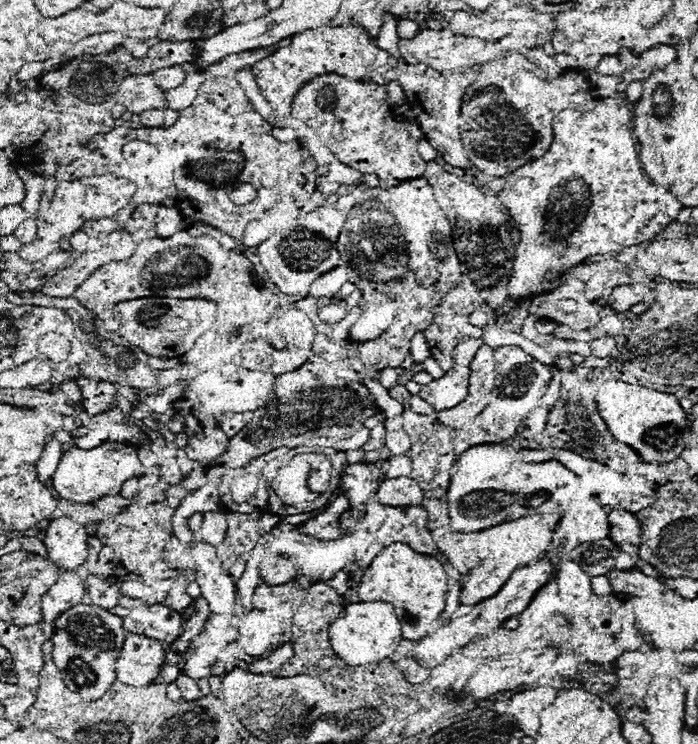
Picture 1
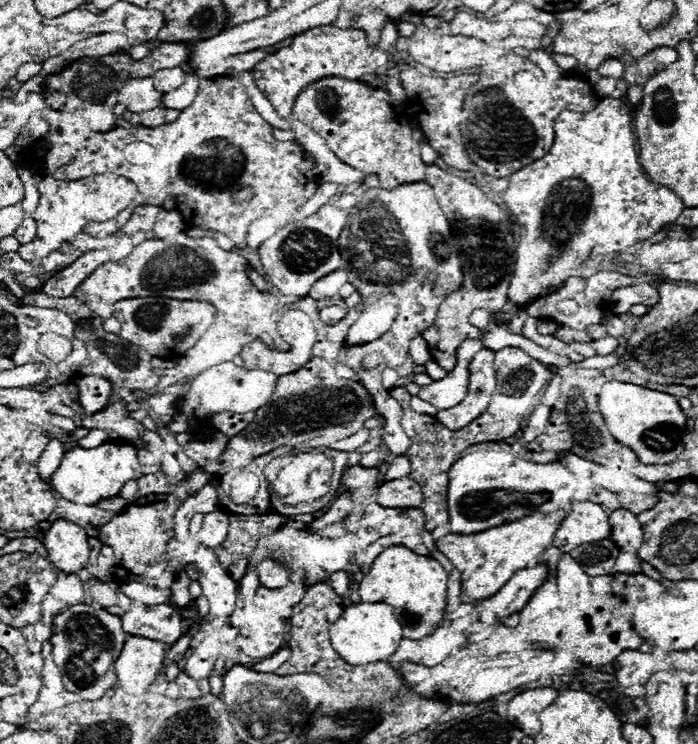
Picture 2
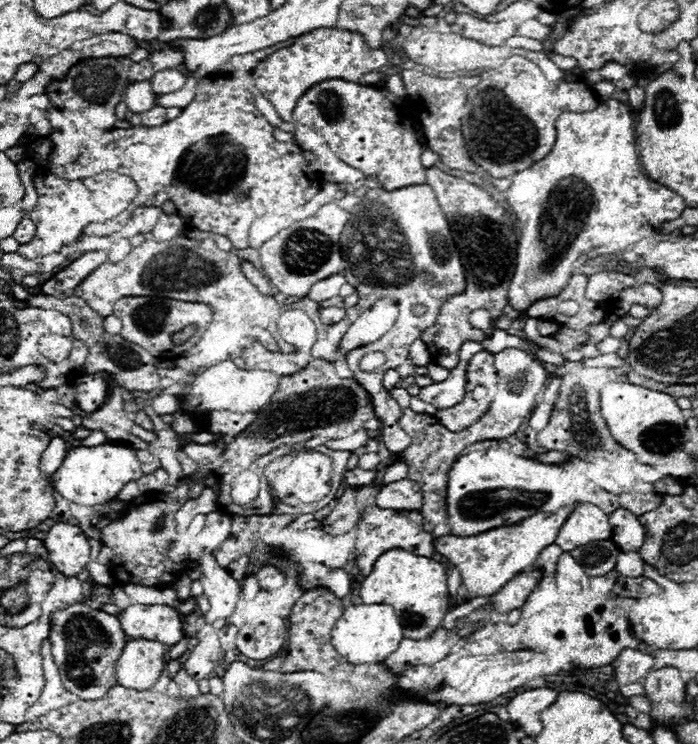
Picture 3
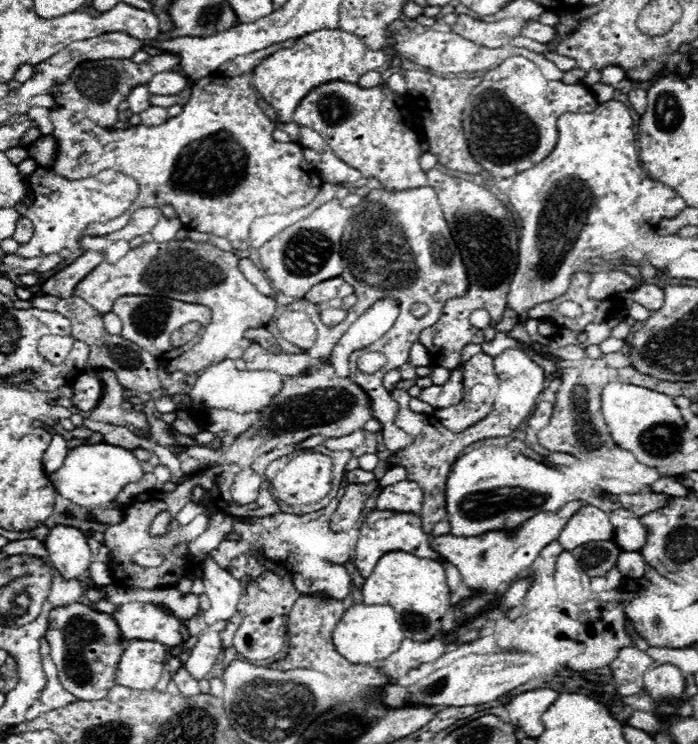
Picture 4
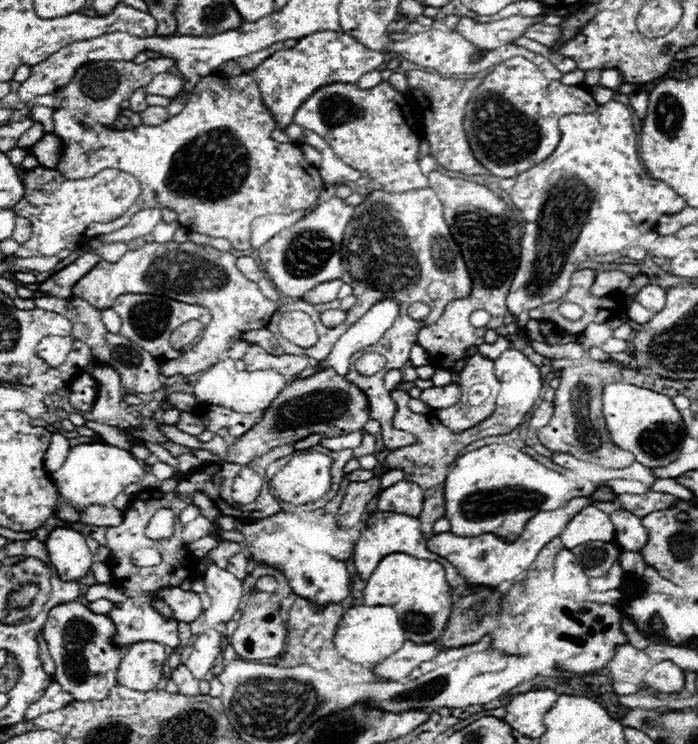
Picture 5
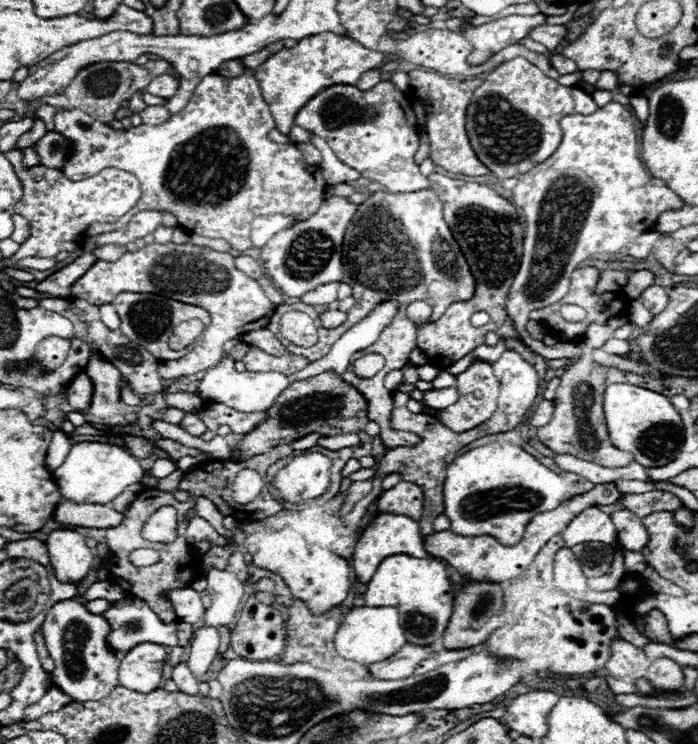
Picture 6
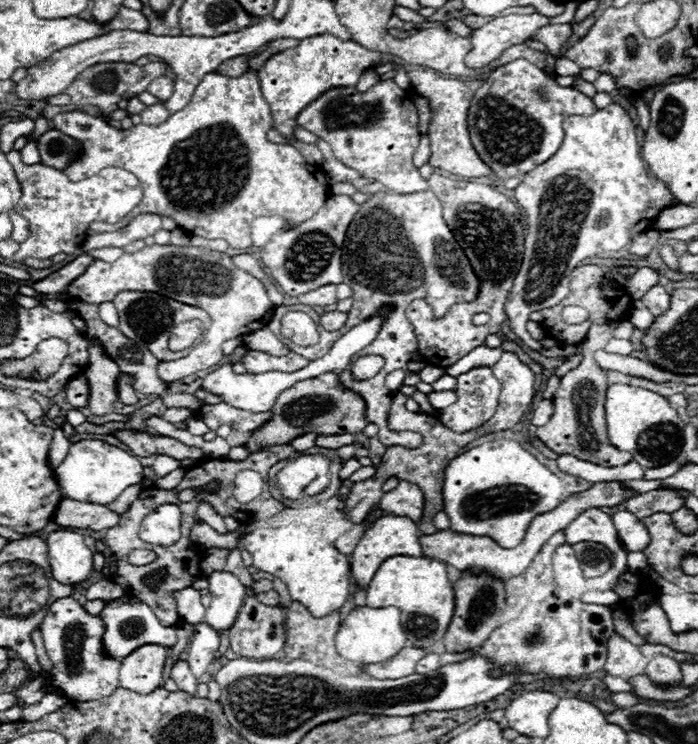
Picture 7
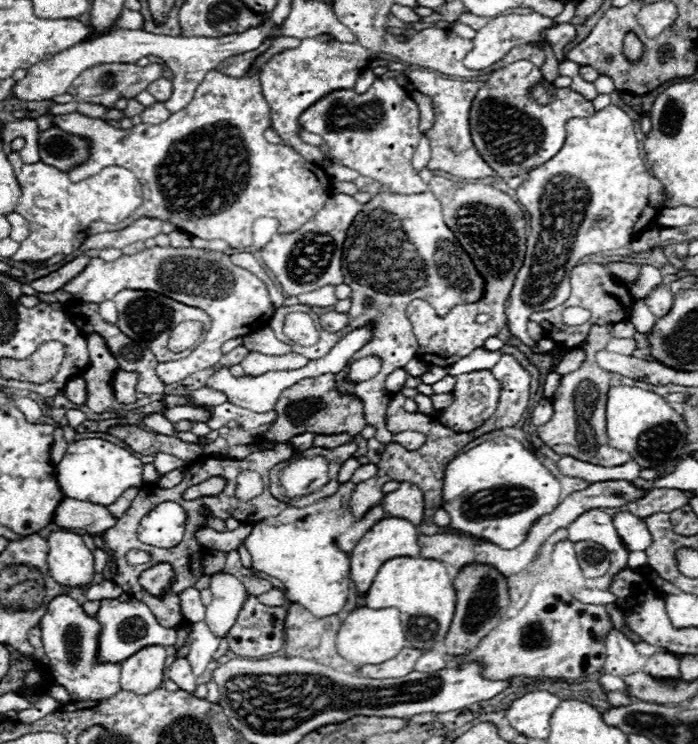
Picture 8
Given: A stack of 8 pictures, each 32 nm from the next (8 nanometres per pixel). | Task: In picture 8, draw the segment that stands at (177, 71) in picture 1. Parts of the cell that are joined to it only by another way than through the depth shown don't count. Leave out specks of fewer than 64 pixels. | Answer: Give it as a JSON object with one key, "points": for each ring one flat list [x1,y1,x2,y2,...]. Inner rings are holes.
{"points":[[158,78,158,80,154,80,150,86,148,86,148,92,156,98,156,100,160,100,160,102,166,102,170,96,172,96,172,80,168,80,168,78]]}

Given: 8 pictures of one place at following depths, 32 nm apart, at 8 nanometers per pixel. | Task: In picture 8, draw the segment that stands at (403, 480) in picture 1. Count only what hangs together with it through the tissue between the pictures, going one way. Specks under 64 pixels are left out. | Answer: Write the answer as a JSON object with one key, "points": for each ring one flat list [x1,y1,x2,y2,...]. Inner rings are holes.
{"points":[[400,482,398,490,384,494,382,508,386,514,392,514,396,518,408,518,416,522,416,526,422,522,424,516,424,498,418,486,410,482]]}

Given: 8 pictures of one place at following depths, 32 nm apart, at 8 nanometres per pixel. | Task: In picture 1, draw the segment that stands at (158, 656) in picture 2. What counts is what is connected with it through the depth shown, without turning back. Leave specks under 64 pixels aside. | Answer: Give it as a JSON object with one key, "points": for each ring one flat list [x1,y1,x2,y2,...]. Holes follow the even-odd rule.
{"points":[[128,634,116,660,116,674,122,684,148,686,150,680,164,668,166,648,162,642]]}

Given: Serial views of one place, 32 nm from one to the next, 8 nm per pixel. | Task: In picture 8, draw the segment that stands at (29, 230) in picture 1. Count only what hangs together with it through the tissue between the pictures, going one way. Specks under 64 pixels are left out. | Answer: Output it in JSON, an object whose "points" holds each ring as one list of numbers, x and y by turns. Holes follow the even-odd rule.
{"points":[[12,212,12,214,8,214,8,220,12,222,12,234,10,234,12,240,22,242,24,238,28,238,28,220,26,218]]}

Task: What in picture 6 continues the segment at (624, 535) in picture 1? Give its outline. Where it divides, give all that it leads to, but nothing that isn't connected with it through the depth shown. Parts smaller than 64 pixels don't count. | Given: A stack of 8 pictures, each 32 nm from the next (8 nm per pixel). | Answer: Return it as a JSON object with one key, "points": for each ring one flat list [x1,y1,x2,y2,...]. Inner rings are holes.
{"points":[[618,510,610,514,614,526,616,526,616,538,622,550,640,552,648,544,648,532,638,516,634,516,628,510]]}

